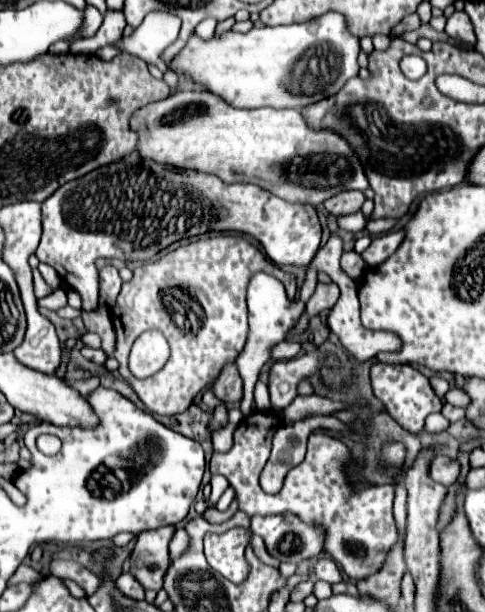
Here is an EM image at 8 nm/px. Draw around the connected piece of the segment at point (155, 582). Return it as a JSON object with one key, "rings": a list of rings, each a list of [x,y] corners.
{"rings":[[[166,525],[138,535],[130,571],[136,575],[136,579],[140,579],[144,589],[162,589],[162,581],[166,575],[166,553],[174,533],[176,527]]]}

